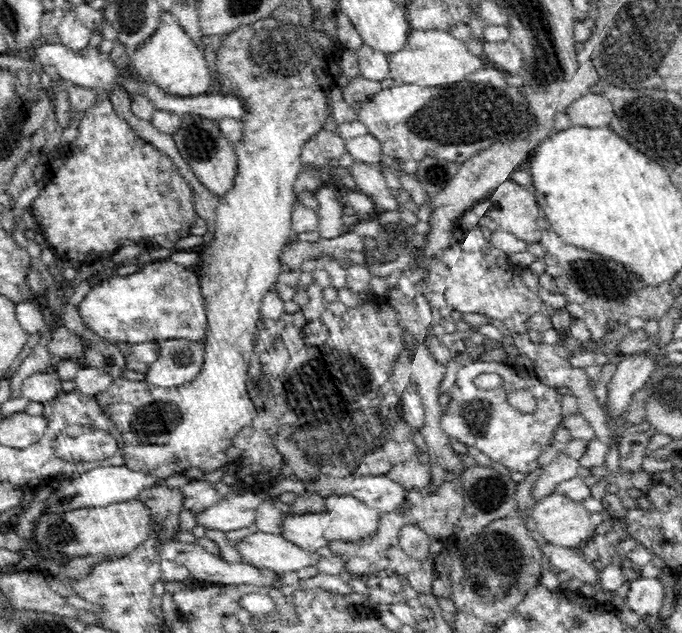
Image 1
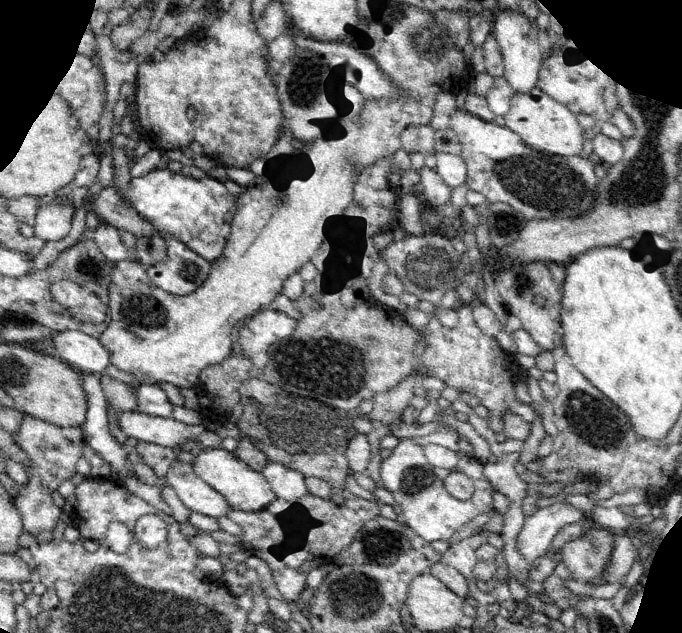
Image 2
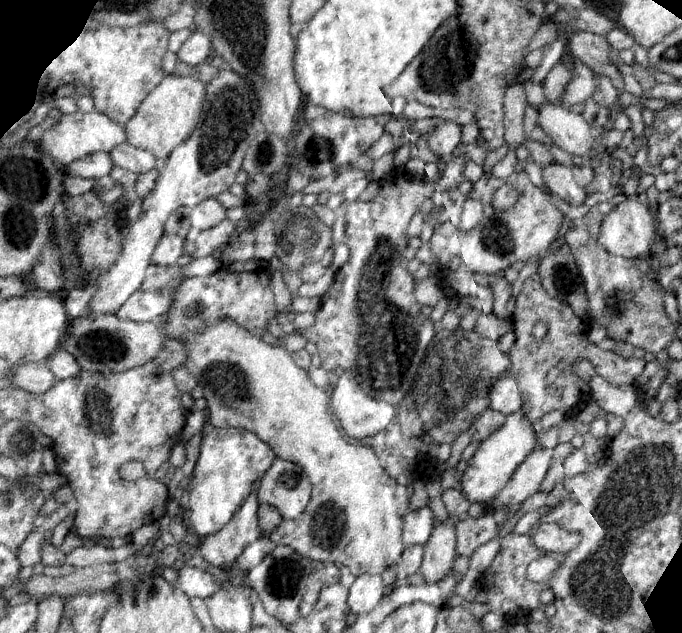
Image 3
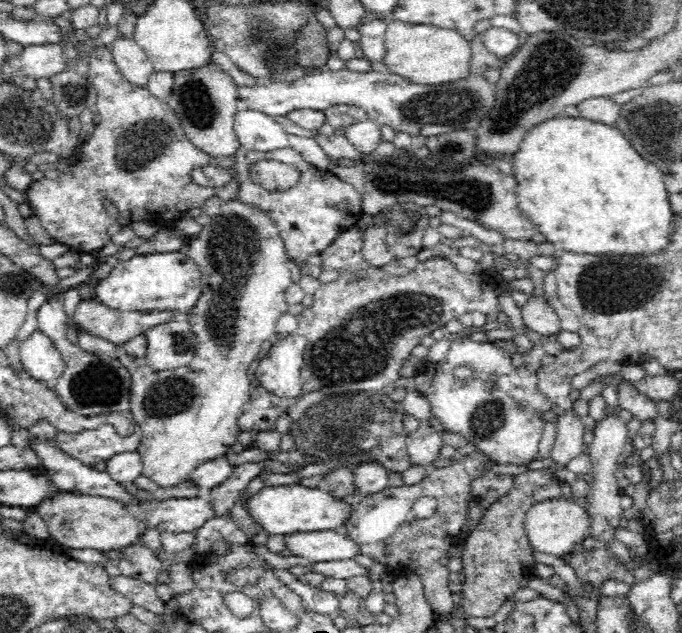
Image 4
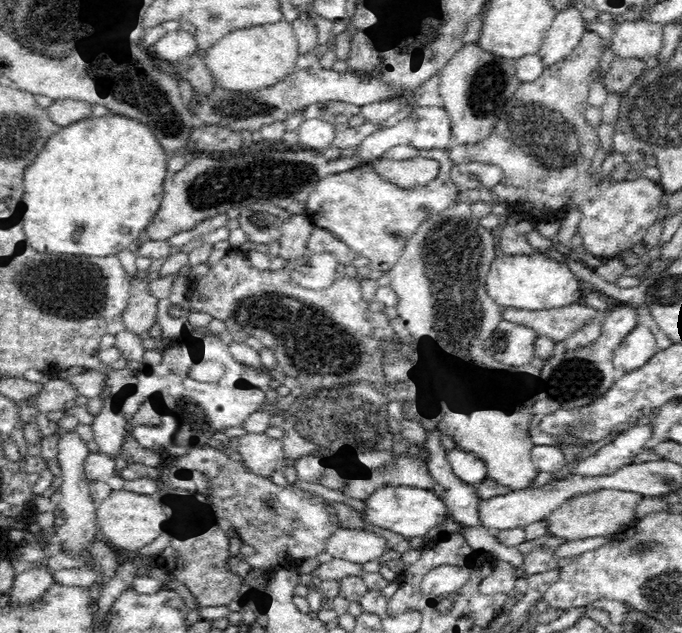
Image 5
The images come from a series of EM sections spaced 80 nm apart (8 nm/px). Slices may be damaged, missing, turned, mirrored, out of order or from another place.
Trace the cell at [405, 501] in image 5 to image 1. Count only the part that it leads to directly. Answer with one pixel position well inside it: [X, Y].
[339, 518]

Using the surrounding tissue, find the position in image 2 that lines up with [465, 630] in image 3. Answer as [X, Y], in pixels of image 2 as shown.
[57, 460]

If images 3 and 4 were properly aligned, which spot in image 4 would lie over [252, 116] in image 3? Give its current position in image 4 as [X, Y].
[474, 125]

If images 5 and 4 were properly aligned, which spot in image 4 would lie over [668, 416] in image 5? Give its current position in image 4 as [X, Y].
[3, 420]

